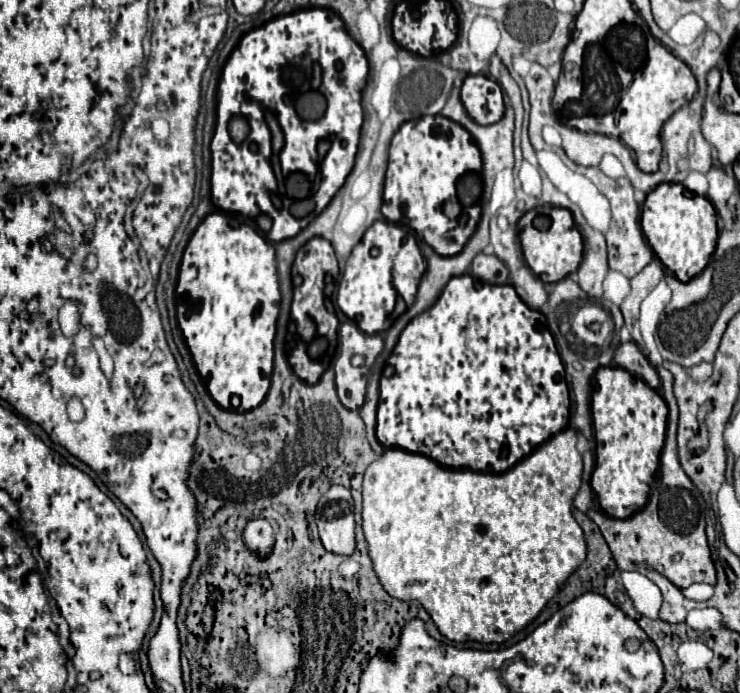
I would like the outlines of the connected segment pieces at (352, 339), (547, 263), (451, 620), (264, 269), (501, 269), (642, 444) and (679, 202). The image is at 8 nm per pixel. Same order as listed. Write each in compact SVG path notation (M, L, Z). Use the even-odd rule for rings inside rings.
M344 326L344 332L340 332L340 354L336 358L334 372L336 372L338 398L348 410L358 410L364 404L366 380L368 380L370 368L372 368L376 356L380 354L380 350L382 350L382 336L378 336L378 334L368 336L354 326Z
M540 206L534 210L528 210L520 220L518 220L518 234L520 234L520 244L522 244L522 254L530 270L546 284L554 284L562 278L566 278L570 272L574 272L582 260L582 236L574 226L572 214L566 208L554 208L554 206ZM538 216L550 218L550 226L546 230L540 230L534 226L534 220Z
M564 428L556 436L552 436L548 442L544 442L538 450L528 454L524 460L520 460L514 468L502 474L486 474L486 472L474 472L474 470L452 470L436 464L432 458L422 454L412 454L406 450L386 450L376 462L372 462L364 472L364 484L362 484L362 532L368 544L368 556L374 564L374 572L384 586L384 590L402 602L418 600L424 610L430 614L434 624L438 626L440 634L446 636L452 642L466 642L476 640L482 644L502 642L510 636L514 636L518 630L522 630L528 622L532 622L540 610L548 604L548 600L558 592L558 588L568 580L568 576L586 560L586 542L580 526L576 524L572 516L572 498L576 496L580 488L580 476L582 476L582 456L576 448L576 430Z
M208 214L200 226L196 228L196 232L192 234L184 256L182 256L182 264L180 264L180 276L178 276L178 284L176 284L176 314L178 314L178 324L182 328L182 334L186 338L186 344L190 348L192 360L198 368L198 374L204 382L204 386L208 388L210 396L216 400L216 404L224 410L236 410L236 412L248 412L252 408L256 408L270 386L270 374L272 374L272 358L274 358L274 334L276 334L276 320L278 320L278 304L280 304L280 290L278 290L278 274L276 274L276 258L274 258L274 246L270 242L266 242L264 236L260 236L260 230L256 230L250 224L244 222L236 222L234 224L234 216L232 214Z
M478 254L472 260L470 272L488 284L508 284L508 268L496 256Z
M600 368L596 372L596 390L592 392L590 402L592 422L594 422L594 438L596 438L596 468L592 472L592 490L598 498L600 508L612 518L628 518L636 514L648 500L648 490L658 470L660 450L664 446L666 432L666 402L642 380L626 372L624 368Z
M682 184L656 186L642 204L642 220L640 220L650 248L680 282L688 282L706 268L718 238L716 212L710 200L686 192L688 190Z

